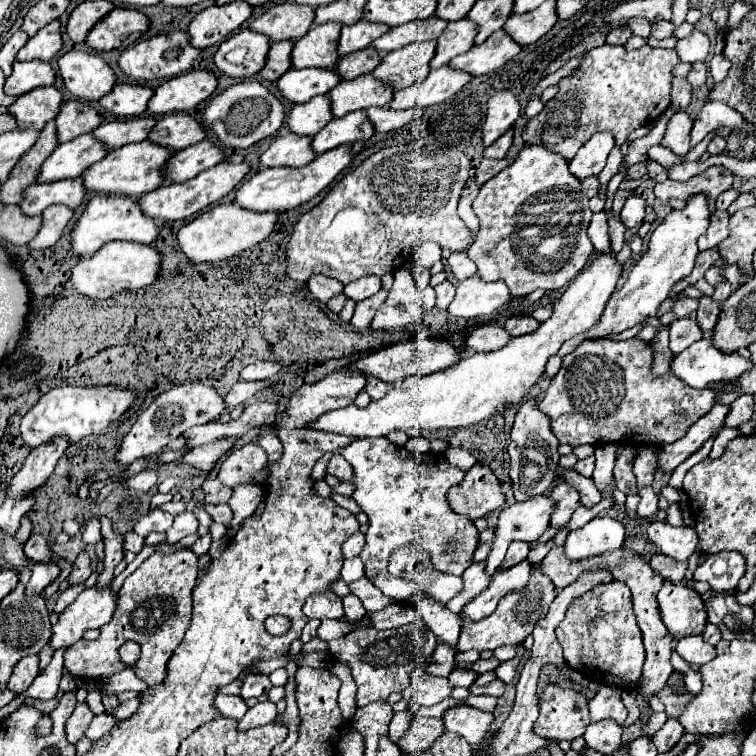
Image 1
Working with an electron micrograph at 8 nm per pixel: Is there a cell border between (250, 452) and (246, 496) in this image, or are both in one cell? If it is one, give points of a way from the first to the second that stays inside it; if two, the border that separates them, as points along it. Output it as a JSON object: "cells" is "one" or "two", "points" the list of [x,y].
{"cells":"two","points":[[232,488],[237,485],[249,482],[257,482]]}

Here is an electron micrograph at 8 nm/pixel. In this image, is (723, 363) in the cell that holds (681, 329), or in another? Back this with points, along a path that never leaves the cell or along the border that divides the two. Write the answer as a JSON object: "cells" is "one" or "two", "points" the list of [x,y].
{"cells":"two","points":[[674,355],[679,354],[686,348],[689,348],[694,342],[697,342],[698,340],[705,338],[706,334]]}

